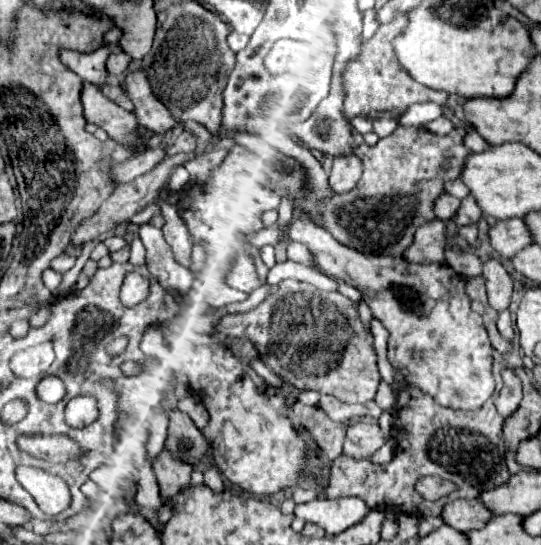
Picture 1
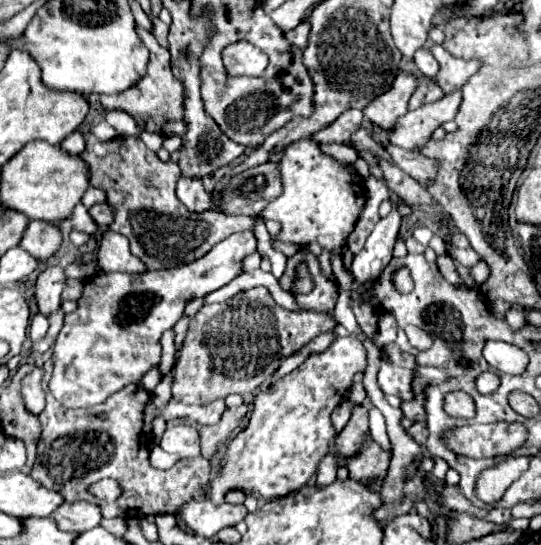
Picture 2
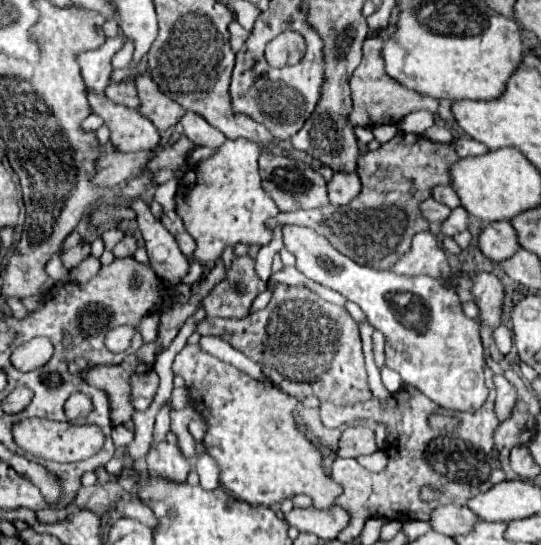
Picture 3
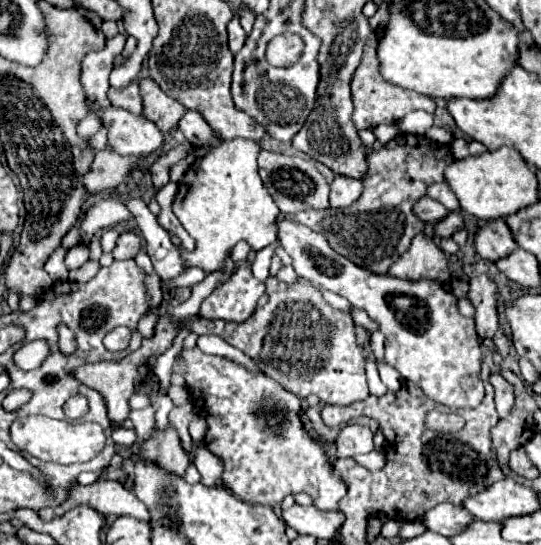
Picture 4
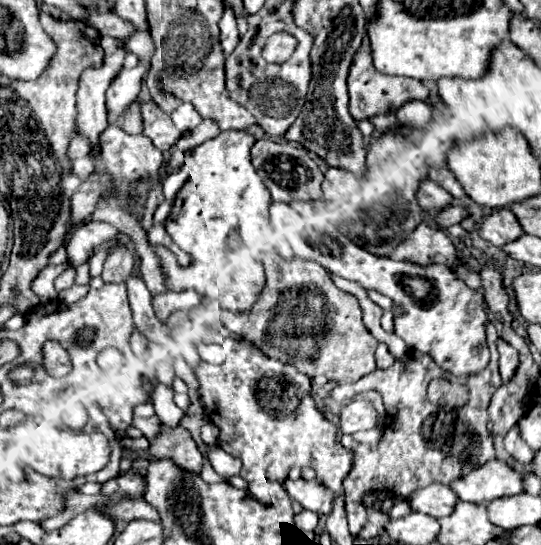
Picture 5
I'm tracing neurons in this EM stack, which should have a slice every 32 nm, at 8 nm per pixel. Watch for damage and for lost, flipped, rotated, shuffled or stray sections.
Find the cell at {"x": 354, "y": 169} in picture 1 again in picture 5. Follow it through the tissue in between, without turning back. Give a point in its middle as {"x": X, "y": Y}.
{"x": 338, "y": 181}

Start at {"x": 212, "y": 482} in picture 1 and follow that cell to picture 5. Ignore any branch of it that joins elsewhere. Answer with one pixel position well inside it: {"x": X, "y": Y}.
{"x": 225, "y": 465}

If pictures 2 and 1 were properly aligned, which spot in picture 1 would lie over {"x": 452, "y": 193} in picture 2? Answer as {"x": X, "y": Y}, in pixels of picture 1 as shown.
{"x": 82, "y": 199}

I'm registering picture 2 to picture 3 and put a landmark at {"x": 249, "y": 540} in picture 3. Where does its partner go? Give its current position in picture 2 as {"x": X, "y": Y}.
{"x": 286, "y": 533}

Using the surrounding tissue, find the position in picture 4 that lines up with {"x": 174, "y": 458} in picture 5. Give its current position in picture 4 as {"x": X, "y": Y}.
{"x": 160, "y": 453}

